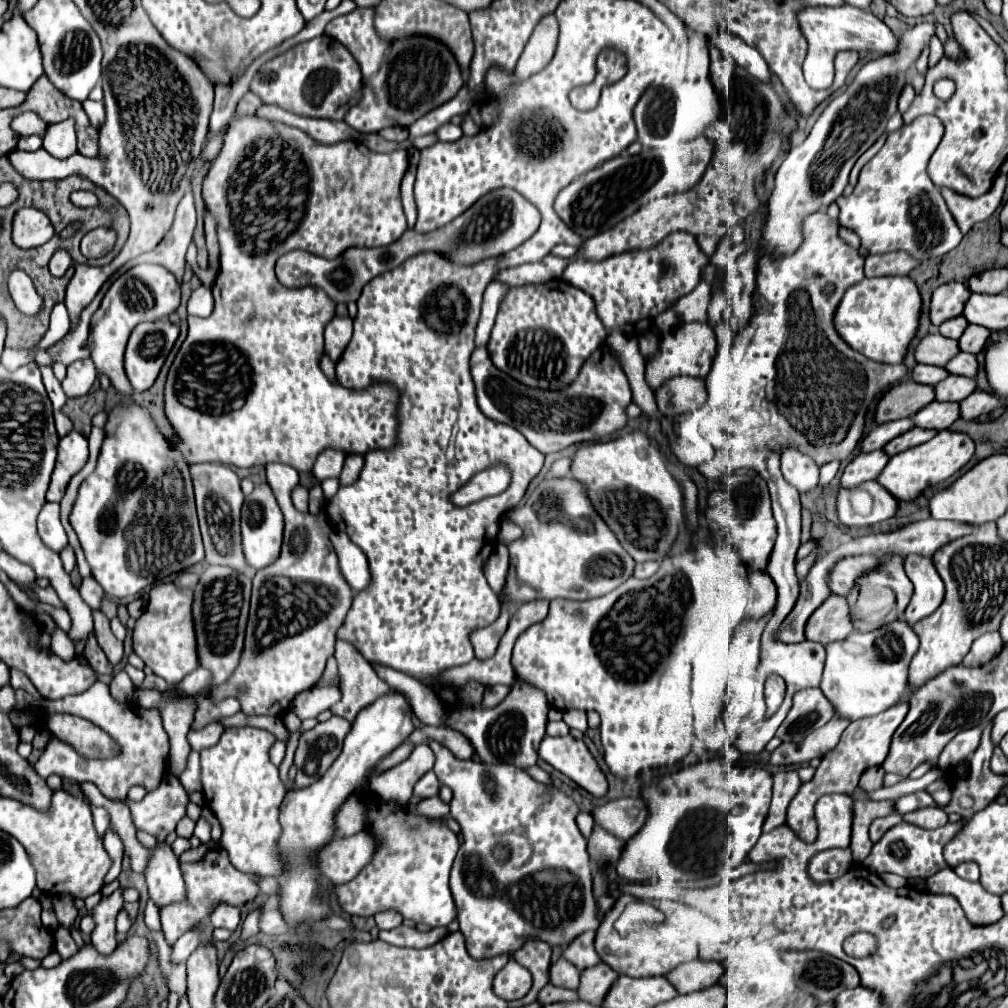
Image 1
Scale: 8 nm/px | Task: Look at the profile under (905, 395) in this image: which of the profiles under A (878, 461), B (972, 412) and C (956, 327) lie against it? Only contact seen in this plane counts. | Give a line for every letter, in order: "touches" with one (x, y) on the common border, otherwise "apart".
A: apart
B: apart
C: apart

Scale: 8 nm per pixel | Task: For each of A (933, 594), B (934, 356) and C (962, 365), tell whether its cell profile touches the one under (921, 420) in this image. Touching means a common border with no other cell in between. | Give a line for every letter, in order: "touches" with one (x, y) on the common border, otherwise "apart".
A: apart
B: apart
C: apart

